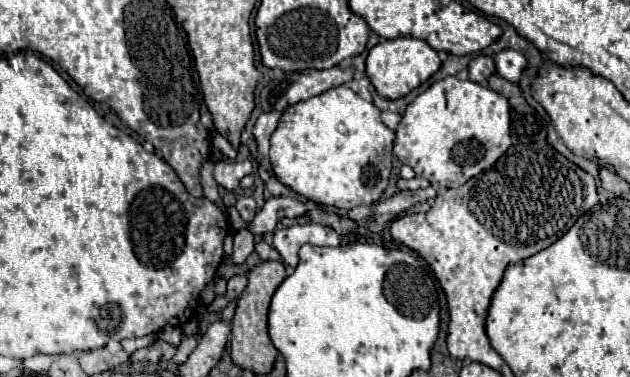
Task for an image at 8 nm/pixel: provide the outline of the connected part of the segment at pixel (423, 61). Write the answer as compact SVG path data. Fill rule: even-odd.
M419 38L381 40L377 46L369 50L369 56L367 56L367 78L375 86L377 94L387 100L397 100L407 96L411 90L427 82L439 68L441 68L441 60L437 52Z

